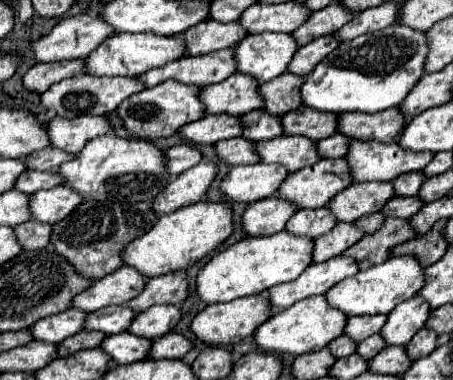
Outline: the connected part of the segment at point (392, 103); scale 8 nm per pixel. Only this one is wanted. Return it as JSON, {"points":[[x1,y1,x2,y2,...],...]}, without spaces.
{"points":[[390,25,382,31,360,35,348,43,342,43,324,61,320,61,312,73,308,73,306,83,302,85,302,99,306,105,330,113,346,111,378,113,390,107,398,107,424,75,426,57,428,57,426,31,416,31,404,25]]}

